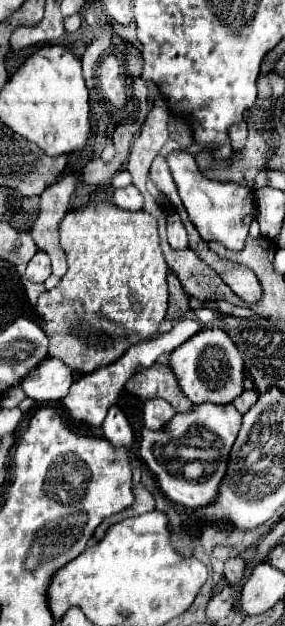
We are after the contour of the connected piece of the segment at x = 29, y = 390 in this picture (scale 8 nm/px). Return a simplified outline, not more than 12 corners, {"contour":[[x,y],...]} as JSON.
{"contour":[[45,358],[23,380],[27,398],[61,400],[73,370]]}

